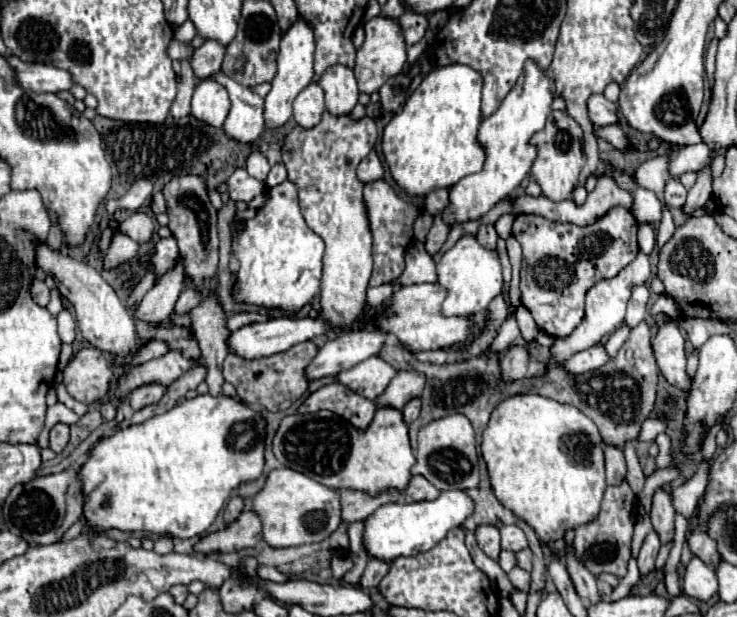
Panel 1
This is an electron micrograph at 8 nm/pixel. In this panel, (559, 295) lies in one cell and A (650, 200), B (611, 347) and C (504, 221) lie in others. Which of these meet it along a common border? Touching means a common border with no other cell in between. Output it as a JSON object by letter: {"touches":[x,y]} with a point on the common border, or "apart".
{"A":{"touches":[634,216]},"B":"apart","C":{"touches":[513,224]}}

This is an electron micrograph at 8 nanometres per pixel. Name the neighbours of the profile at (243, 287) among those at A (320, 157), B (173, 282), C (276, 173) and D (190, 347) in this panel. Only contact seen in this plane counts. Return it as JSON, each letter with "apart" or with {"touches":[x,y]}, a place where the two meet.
{"A":{"touches":[312,230]},"B":"apart","C":{"touches":[277,184]},"D":"apart"}

